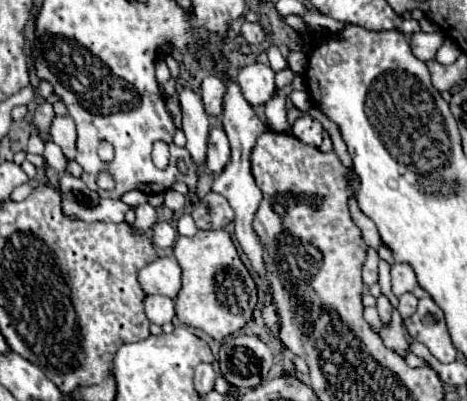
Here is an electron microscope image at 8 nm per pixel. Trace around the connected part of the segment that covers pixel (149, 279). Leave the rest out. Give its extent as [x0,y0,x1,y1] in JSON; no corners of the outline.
[138,257,180,299]

